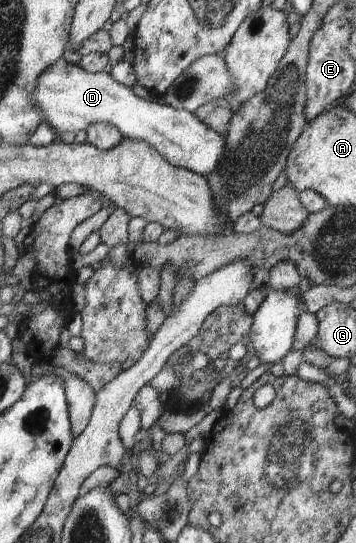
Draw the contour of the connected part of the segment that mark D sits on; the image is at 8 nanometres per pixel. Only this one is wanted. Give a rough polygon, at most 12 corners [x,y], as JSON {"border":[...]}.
{"border":[[63,57],[33,101],[57,134],[111,123],[202,176],[225,137]]}

